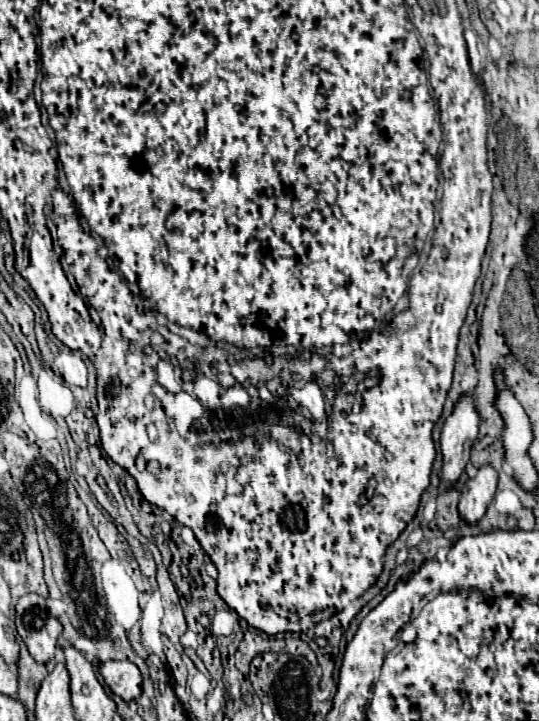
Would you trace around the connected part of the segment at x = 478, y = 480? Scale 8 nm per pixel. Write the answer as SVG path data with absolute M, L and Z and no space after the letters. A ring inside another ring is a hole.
M492 467L478 469L476 477L466 481L458 503L458 513L464 523L476 525L484 517L486 507L494 499L496 481L498 481L498 473Z

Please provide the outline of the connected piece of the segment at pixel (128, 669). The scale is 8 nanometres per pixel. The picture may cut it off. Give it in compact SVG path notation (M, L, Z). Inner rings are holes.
M106 661L100 665L100 675L110 691L126 703L142 693L142 675L130 661Z

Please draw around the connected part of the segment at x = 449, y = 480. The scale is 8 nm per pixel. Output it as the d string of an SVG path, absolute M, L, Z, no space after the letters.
M462 395L452 415L446 419L440 437L442 471L440 479L446 487L454 487L460 479L466 463L470 461L472 441L478 435L480 417L472 405L470 395Z

